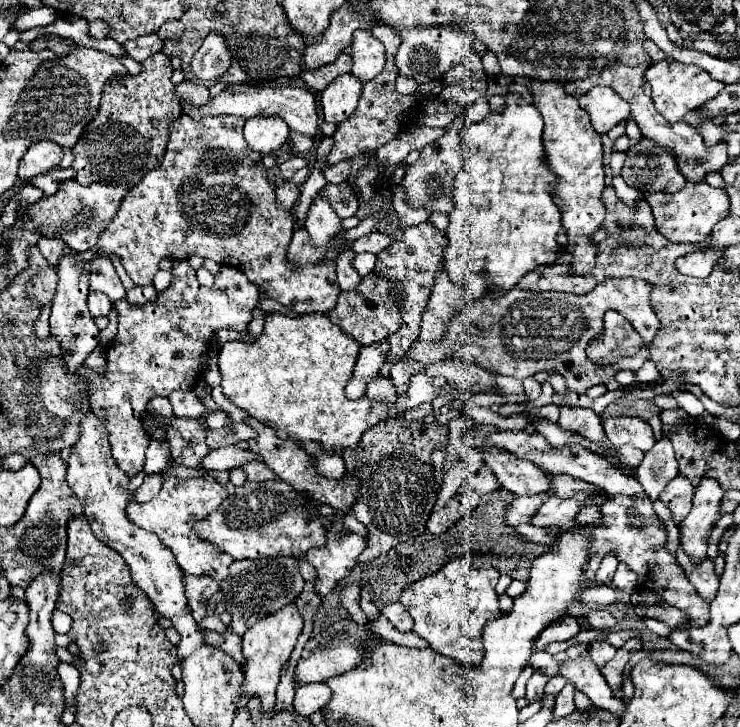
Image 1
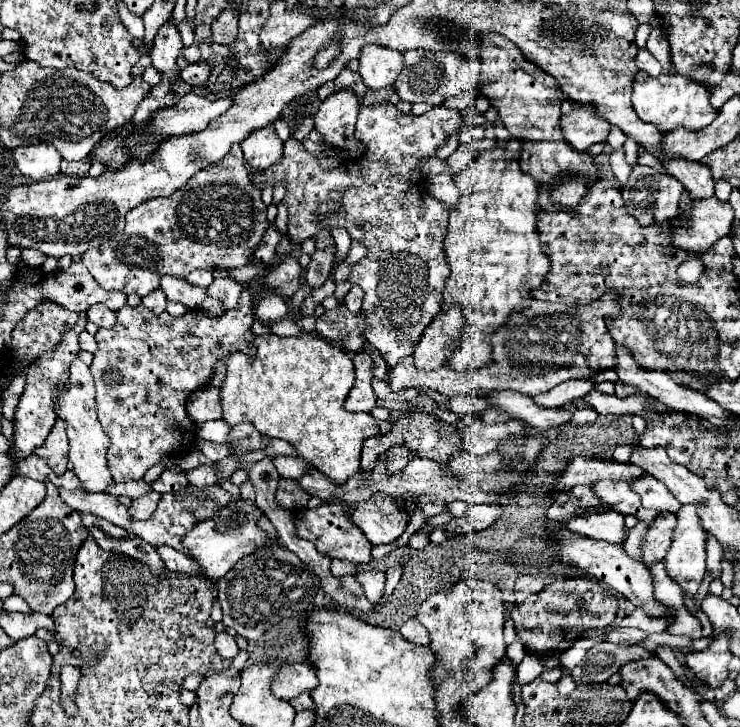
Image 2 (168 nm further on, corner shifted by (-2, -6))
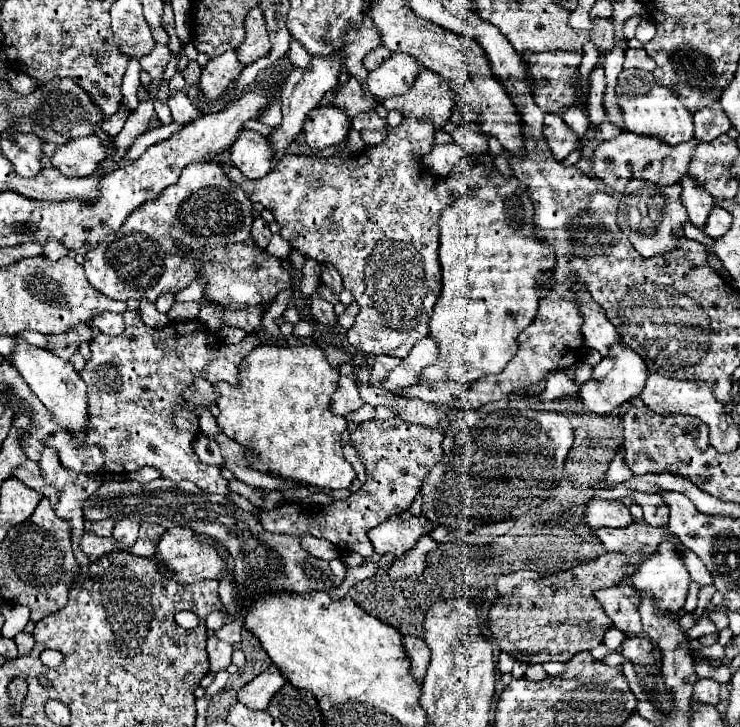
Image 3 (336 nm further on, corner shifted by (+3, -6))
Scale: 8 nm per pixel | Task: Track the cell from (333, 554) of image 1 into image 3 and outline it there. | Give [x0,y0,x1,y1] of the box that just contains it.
[261,418,445,558]

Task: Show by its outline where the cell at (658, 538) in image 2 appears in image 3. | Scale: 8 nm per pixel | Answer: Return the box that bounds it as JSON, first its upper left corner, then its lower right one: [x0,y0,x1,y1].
[487,552,637,664]

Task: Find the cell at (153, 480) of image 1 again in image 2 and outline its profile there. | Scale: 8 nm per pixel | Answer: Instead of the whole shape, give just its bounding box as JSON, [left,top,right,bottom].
[130,490,160,520]

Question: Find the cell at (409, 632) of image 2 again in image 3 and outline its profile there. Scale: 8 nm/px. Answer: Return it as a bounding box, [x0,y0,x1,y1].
[405,636,431,682]

